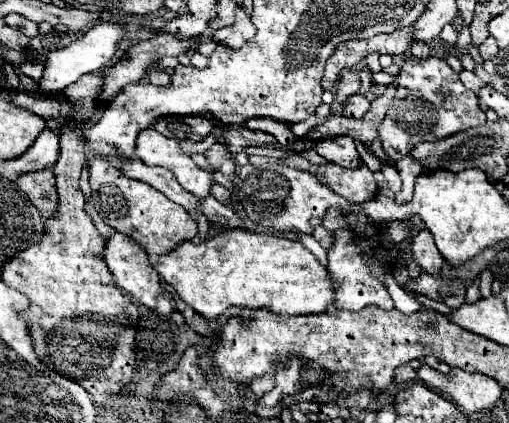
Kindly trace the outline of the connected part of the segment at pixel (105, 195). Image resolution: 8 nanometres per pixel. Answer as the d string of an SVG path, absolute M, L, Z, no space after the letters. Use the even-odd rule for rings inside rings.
M90 157L88 173L92 203L100 217L104 217L102 221L138 241L148 255L164 255L170 251L170 247L196 237L196 223L180 205L168 201L168 197L154 187L126 177L120 169L112 167L108 159Z

